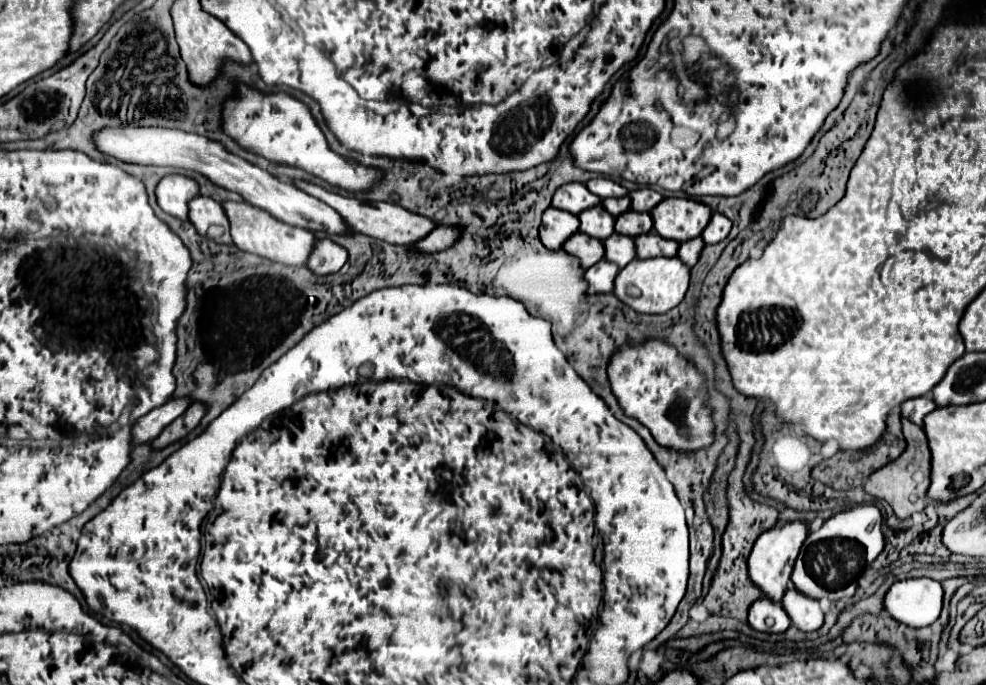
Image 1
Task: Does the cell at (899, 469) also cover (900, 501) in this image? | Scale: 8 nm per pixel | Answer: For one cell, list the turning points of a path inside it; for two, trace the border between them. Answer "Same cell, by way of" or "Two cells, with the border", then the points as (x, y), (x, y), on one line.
Same cell, by way of (899, 485)

